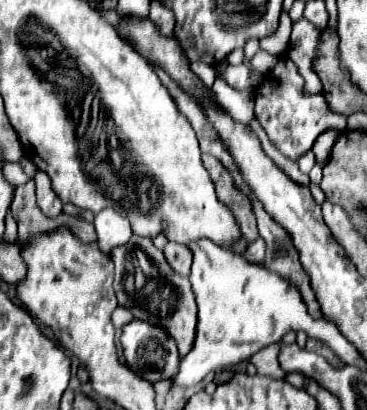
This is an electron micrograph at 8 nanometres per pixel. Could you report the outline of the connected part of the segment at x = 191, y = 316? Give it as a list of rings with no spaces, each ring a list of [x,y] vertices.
[[[133,235],[127,245],[113,249],[111,259],[115,263],[115,293],[119,305],[127,307],[135,319],[163,327],[175,339],[179,355],[187,355],[193,347],[197,327],[197,307],[189,279],[177,275],[163,253],[153,247],[151,239],[139,235]]]

